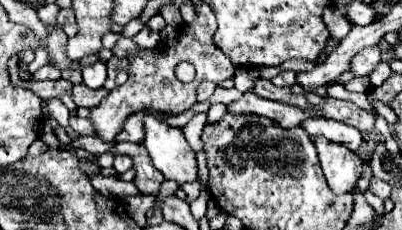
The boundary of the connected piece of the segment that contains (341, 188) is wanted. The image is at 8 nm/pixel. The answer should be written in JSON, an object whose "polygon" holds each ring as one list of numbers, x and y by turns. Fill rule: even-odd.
{"polygon":[[325,137,313,139,325,179,333,193,351,193,363,173,363,159,343,145,335,145]]}

